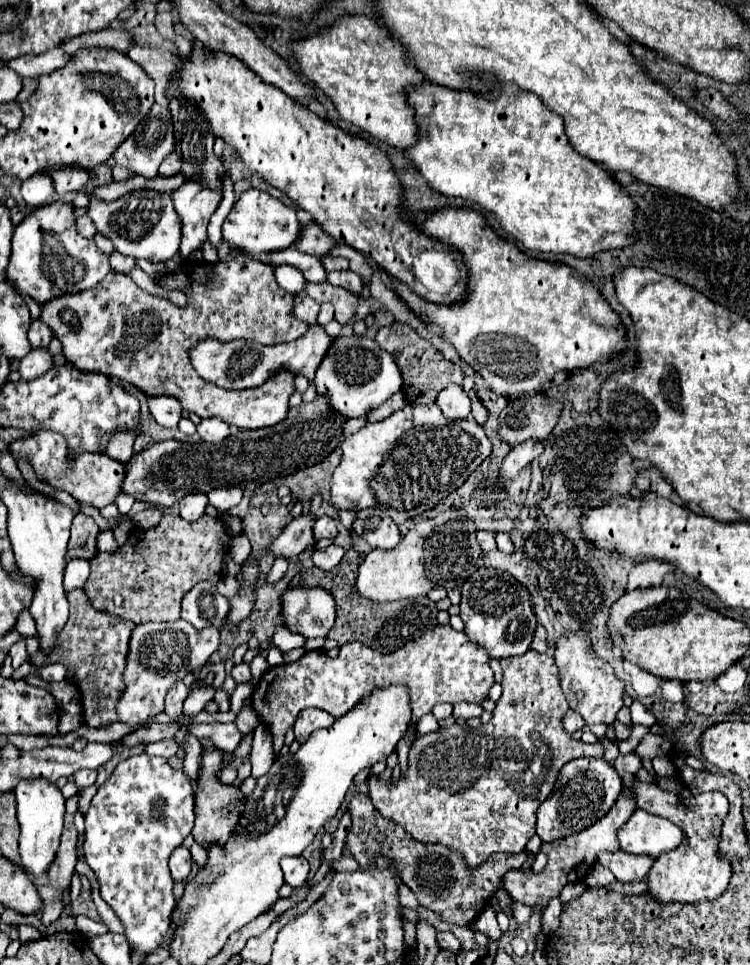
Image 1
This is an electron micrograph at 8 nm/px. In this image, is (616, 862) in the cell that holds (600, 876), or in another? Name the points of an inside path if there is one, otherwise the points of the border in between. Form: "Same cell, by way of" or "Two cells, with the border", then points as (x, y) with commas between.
Two cells, with the border (598, 862), (602, 867), (606, 867), (606, 869), (609, 869), (614, 874), (614, 877), (617, 879), (617, 882)

